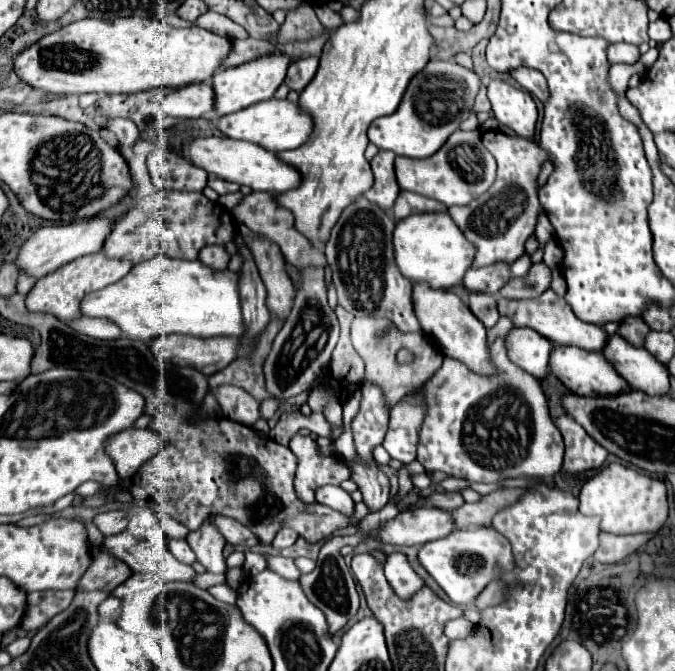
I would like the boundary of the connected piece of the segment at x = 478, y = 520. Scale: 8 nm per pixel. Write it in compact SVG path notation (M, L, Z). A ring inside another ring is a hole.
M503 488L483 496L479 502L463 504L451 510L451 518L455 528L471 528L471 526L489 526L495 512L509 506L523 494L523 488Z

